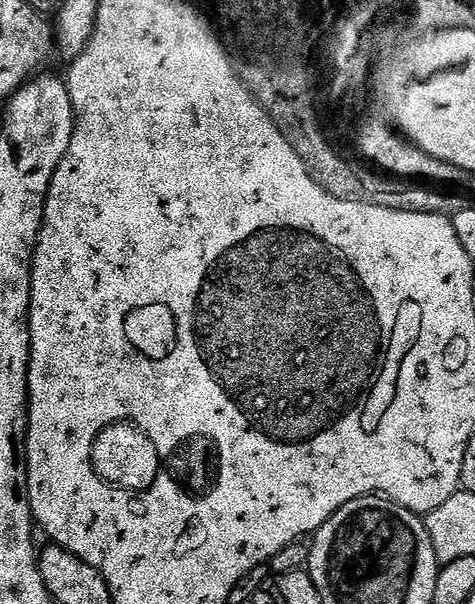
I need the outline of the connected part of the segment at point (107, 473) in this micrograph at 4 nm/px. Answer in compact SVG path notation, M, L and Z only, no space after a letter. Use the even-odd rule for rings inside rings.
M110 419L110 423L102 423L102 427L94 431L94 439L90 439L90 475L102 483L104 493L127 495L128 499L140 498L140 493L163 474L162 462L162 451L156 449L150 430L142 427L138 419Z

